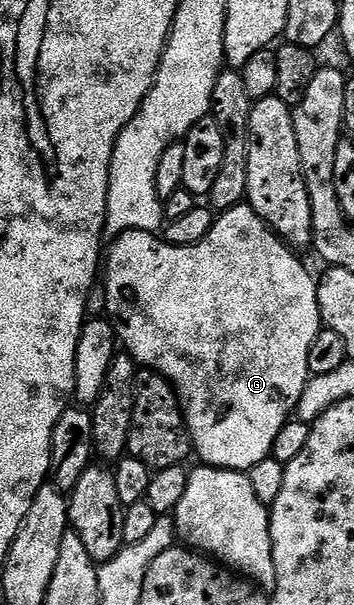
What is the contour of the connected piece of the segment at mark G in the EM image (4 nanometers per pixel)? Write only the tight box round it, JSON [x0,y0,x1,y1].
[101,202,321,473]

